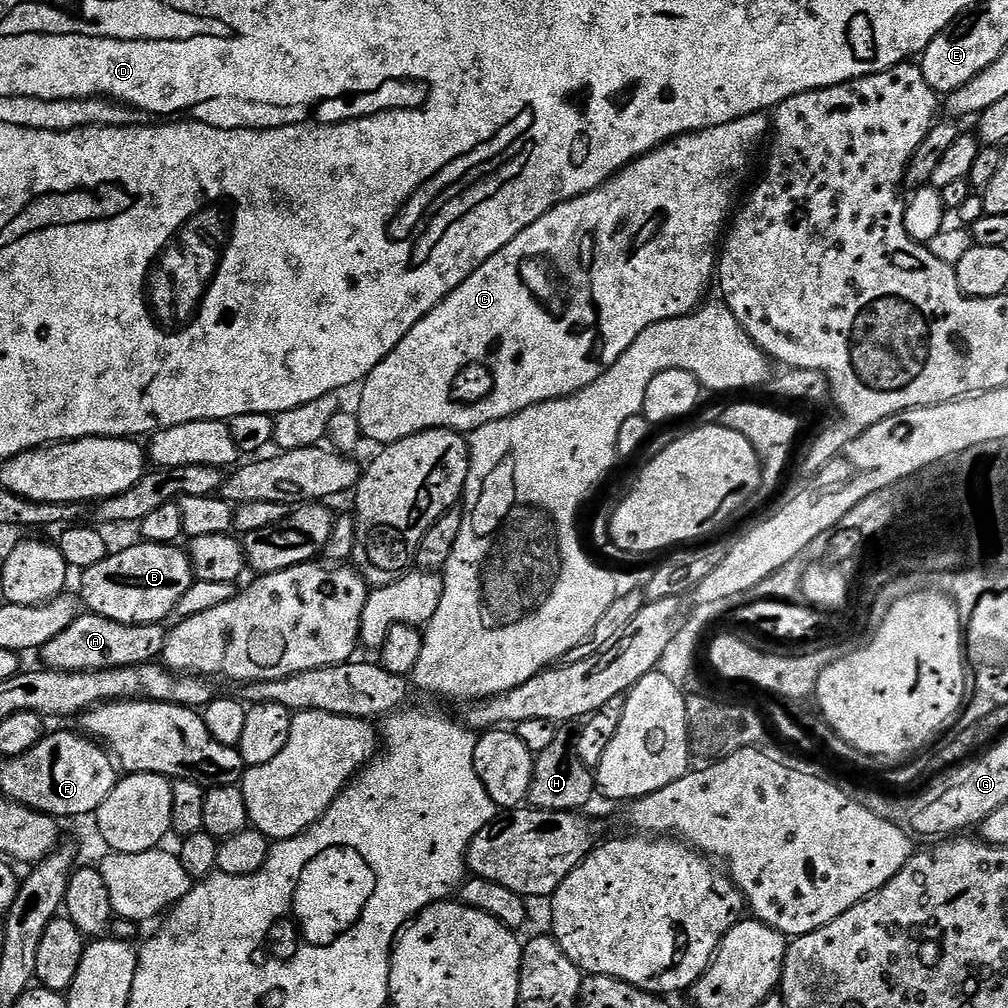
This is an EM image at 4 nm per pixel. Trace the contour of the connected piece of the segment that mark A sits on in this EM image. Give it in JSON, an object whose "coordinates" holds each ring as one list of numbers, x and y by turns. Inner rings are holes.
{"coordinates":[[91,614,77,615,76,621,58,638,54,638,42,649,45,669,53,672,97,672,107,668,133,668,139,664,159,661,164,655,164,644,168,632,163,623,123,624,110,618]]}

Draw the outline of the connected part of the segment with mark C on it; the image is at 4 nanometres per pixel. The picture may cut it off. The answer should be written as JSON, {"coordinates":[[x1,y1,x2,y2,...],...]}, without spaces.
{"coordinates":[[755,112,746,118,726,122,722,126,678,136,667,144,661,144,653,152,631,160,623,170,615,172,602,186,554,206,546,214,542,214,538,222,526,226,526,230,522,230,522,234,518,234,514,242,506,242,506,246,502,246,498,254,486,258,486,262,482,262,482,266,478,266,478,270,470,274,470,278,462,281,442,303,434,306,434,310,430,310,430,314,426,314,426,318,422,318,418,326,414,326,414,330,410,330,410,334,406,334,406,338,402,338,402,342,394,346,391,354,382,362,378,362,378,366,374,366,371,374,364,379,359,389,360,408,358,407,363,439,373,440,376,446,383,446,398,442,402,438,410,438,410,434,435,428,449,428,455,432,471,434,476,428,486,426,486,422,498,422,535,404,572,396,598,378,602,378,602,374,606,374,606,370,610,370,610,366,614,366,614,362,618,362,618,358,626,354,630,342,634,342,634,338,638,338,638,334,642,334,646,326,654,326,663,320,677,320,679,316,695,313,701,307,708,287,711,284,713,287,714,277,718,272,718,245,733,215,732,203,735,202,736,195,748,176,748,167,752,164,752,155,755,154,756,147,763,140,765,143,769,135,770,120,766,117,767,115]]}

